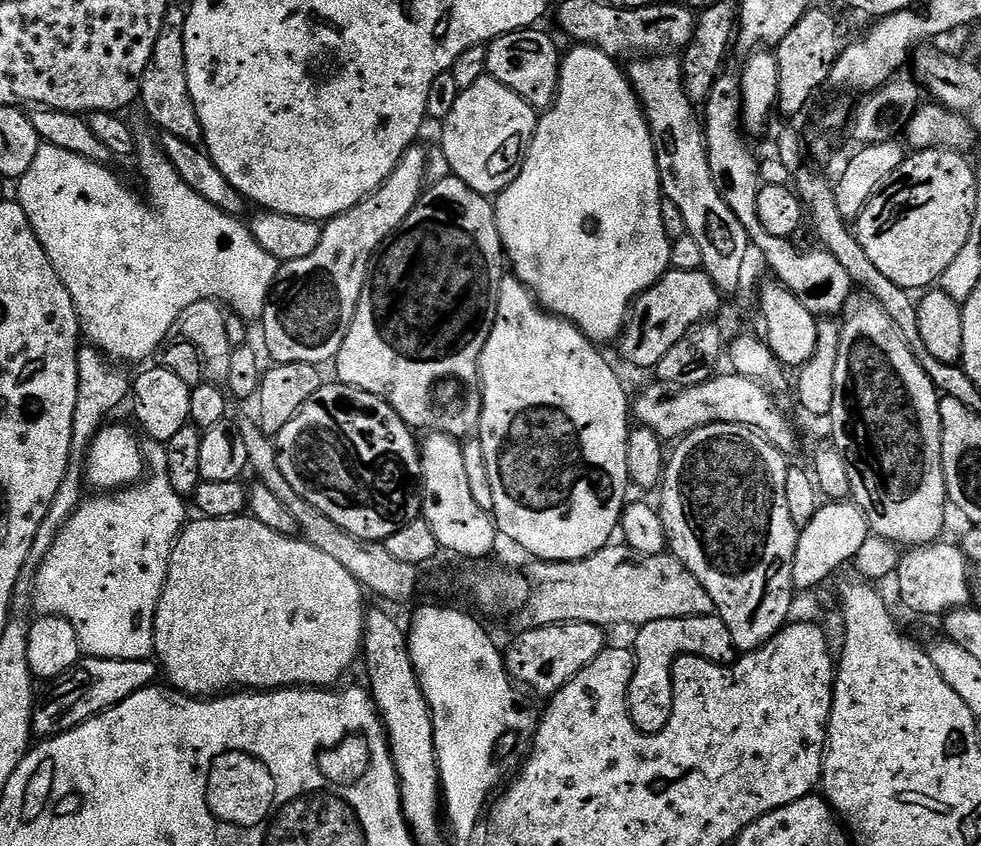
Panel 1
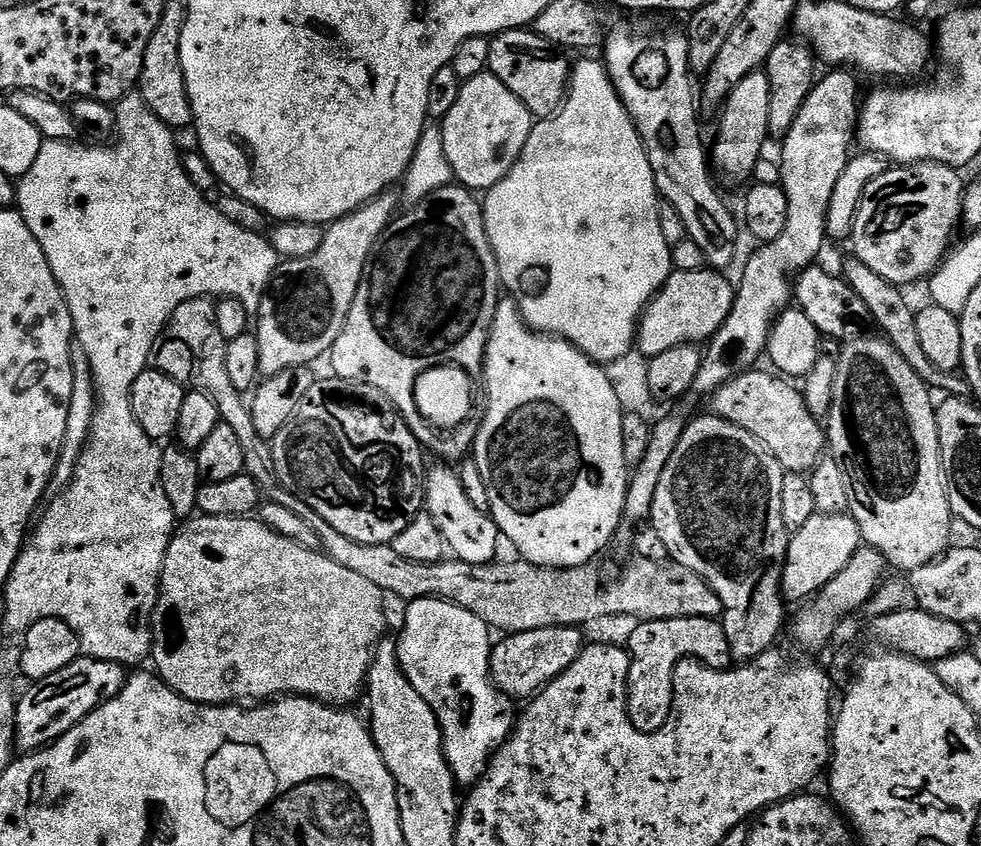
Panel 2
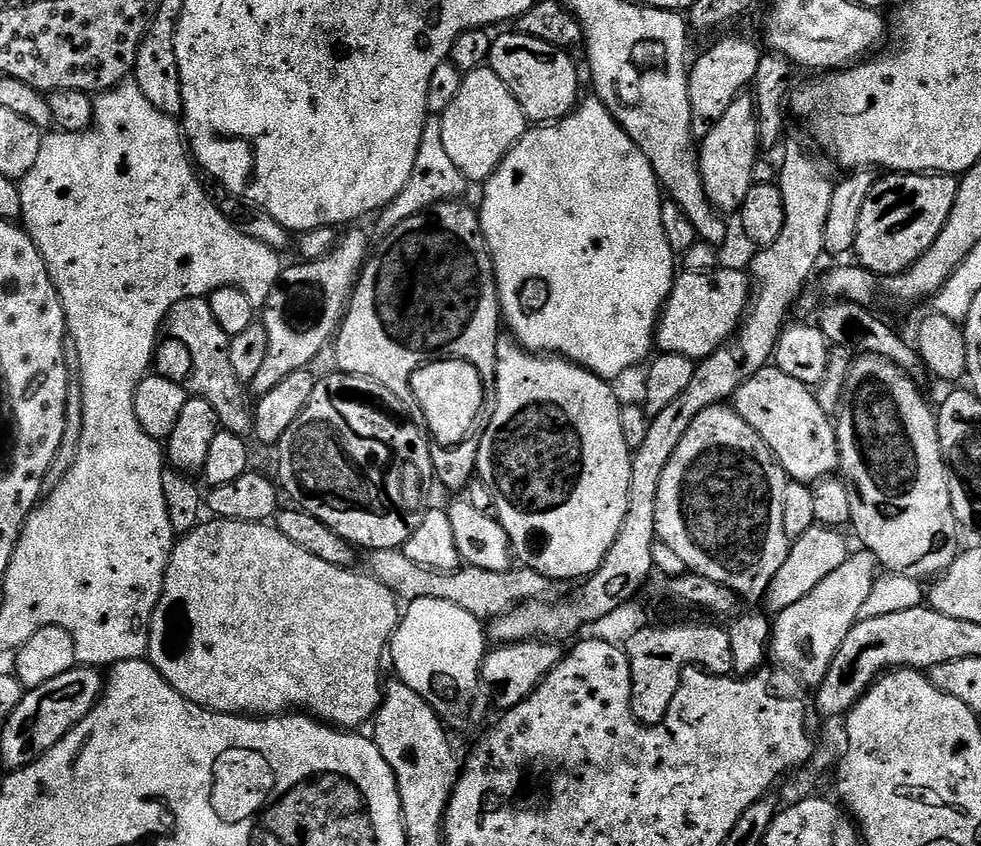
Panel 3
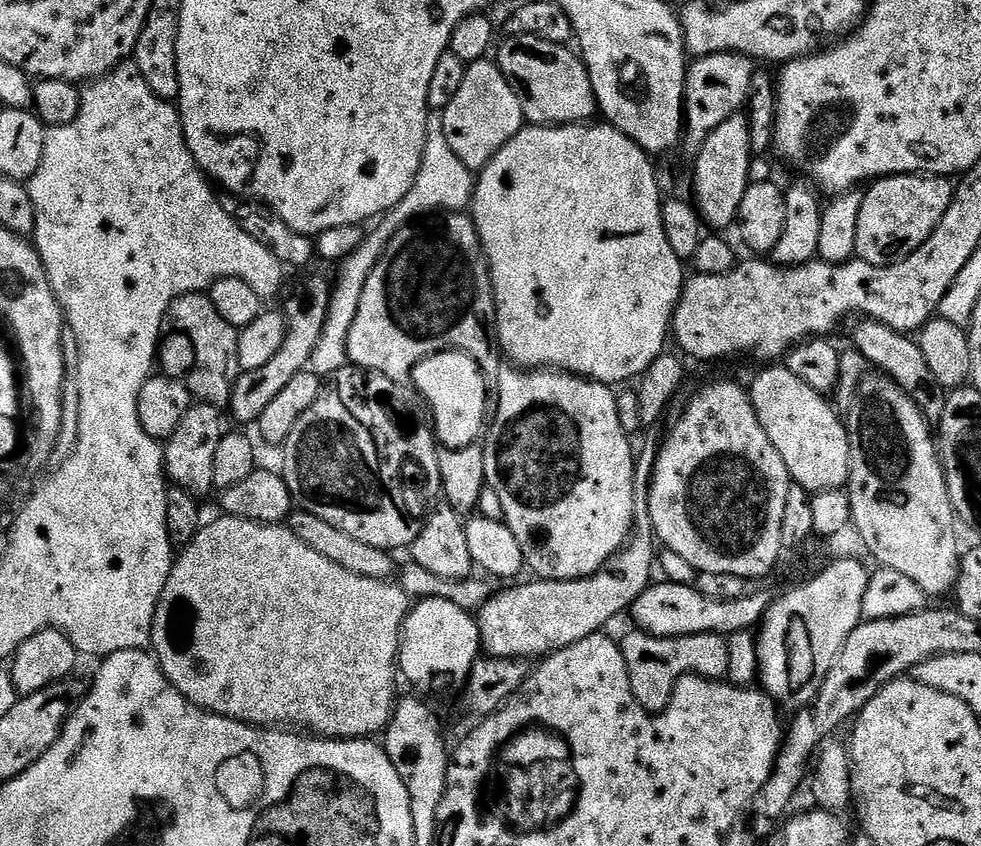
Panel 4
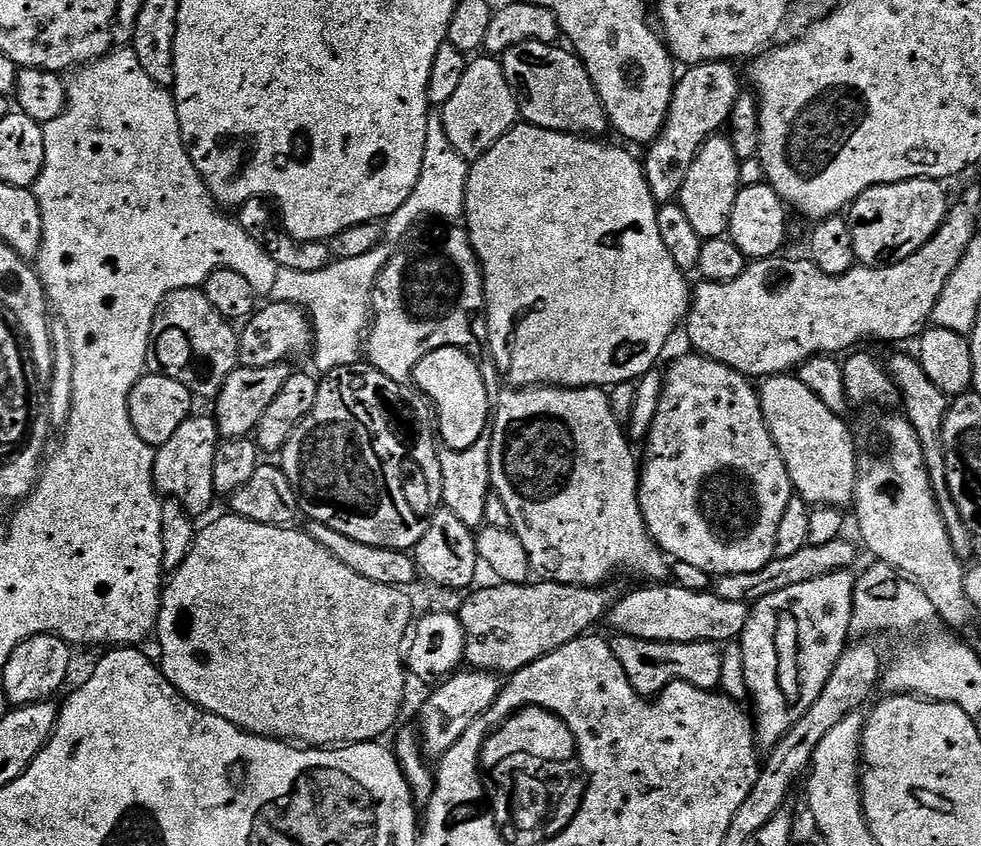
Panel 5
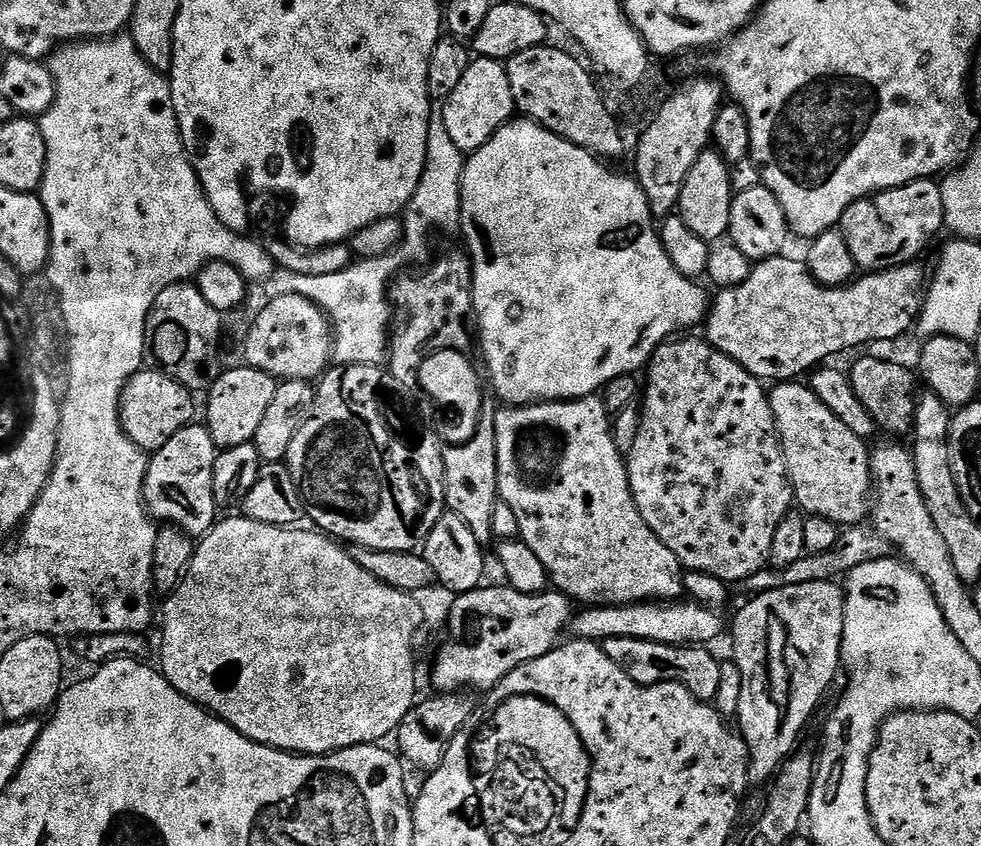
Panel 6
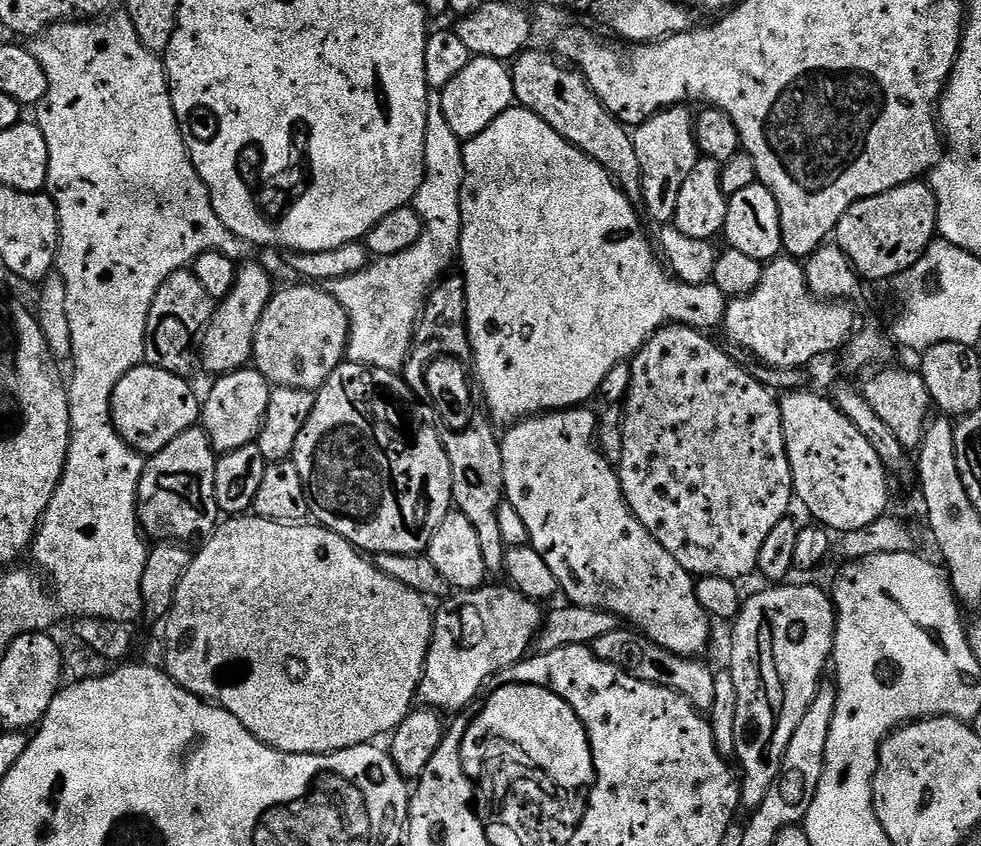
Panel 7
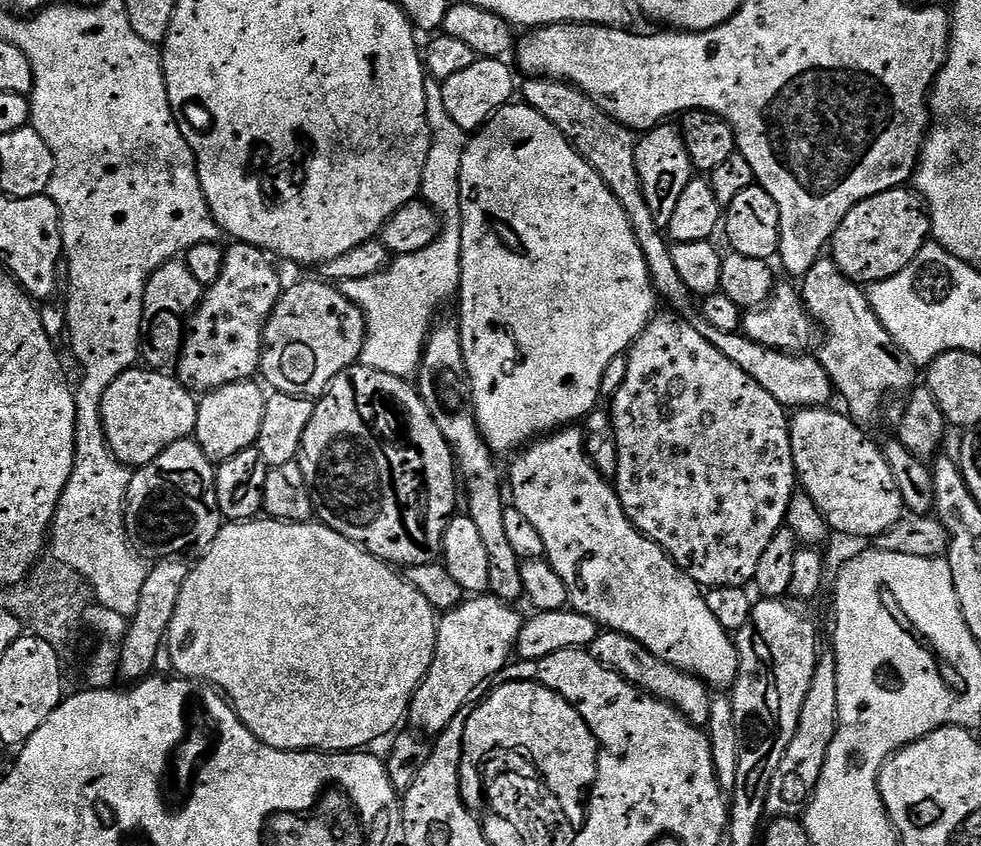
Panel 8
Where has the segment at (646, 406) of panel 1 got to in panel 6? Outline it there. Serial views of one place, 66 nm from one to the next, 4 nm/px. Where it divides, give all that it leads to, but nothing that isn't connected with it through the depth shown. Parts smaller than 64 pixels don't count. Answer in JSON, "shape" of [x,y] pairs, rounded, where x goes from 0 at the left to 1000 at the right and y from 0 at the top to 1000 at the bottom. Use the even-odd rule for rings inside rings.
{"shape":[[[795,452],[790,455],[791,460],[786,460],[783,474],[787,481],[789,489],[789,499],[791,500],[791,513],[795,517],[795,527],[799,532],[799,545],[803,552],[803,569],[807,572],[807,585],[810,595],[813,597],[817,606],[824,610],[837,610],[838,612],[846,612],[846,617],[857,622],[872,622],[874,619],[882,618],[883,611],[887,605],[887,587],[891,582],[891,573],[889,570],[889,541],[887,538],[887,530],[882,521],[878,520],[875,513],[871,513],[871,508],[865,508],[859,499],[854,499],[854,494],[850,494],[850,489],[846,489],[846,485],[842,485],[842,480],[838,480],[838,475],[829,466],[827,457],[820,452]]]}

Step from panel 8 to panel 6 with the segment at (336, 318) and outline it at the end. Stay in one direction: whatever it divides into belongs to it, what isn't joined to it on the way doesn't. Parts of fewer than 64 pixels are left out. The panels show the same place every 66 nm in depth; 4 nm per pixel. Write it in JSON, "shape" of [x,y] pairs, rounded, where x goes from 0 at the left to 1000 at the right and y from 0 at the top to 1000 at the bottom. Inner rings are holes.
{"shape":[[[304,348],[278,350],[272,356],[273,361],[261,374],[261,379],[253,388],[253,398],[249,402],[249,421],[252,434],[262,435],[271,442],[280,444],[282,450],[312,449],[321,450],[330,443],[339,424],[338,403],[340,394],[334,375],[320,357],[308,352]]]}

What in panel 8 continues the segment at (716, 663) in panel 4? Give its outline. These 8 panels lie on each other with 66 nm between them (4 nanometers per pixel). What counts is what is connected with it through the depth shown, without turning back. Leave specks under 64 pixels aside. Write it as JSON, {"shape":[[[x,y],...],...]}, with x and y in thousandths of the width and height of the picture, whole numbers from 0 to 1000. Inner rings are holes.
{"shape":[[[614,745],[606,754],[601,770],[610,784],[618,787],[618,792],[626,792],[626,797],[648,813],[653,813],[659,820],[678,827],[683,836],[690,837],[708,861],[718,861],[721,857],[728,823],[722,810],[712,800],[696,794],[694,790],[688,790],[683,783],[675,783],[675,778],[663,773],[663,768],[654,764],[654,759],[633,747]]]}

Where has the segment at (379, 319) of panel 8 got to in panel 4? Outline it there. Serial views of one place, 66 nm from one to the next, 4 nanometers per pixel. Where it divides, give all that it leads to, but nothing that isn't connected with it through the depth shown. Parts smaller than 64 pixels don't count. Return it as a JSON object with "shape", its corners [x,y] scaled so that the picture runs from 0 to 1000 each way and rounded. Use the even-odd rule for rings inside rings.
{"shape":[[[444,130],[437,131],[434,177],[430,182],[430,196],[426,196],[426,210],[422,210],[422,220],[418,220],[418,229],[414,229],[414,234],[410,234],[406,243],[386,257],[382,266],[384,270],[380,274],[376,273],[369,291],[365,291],[365,296],[361,296],[361,300],[357,300],[357,305],[353,305],[346,313],[347,323],[343,326],[343,336],[340,331],[337,337],[338,351],[332,371],[332,385],[328,390],[328,400],[324,400],[324,409],[320,409],[318,415],[316,437],[321,444],[333,447],[352,434],[356,388],[365,366],[365,357],[369,352],[369,338],[373,338],[373,329],[377,329],[377,319],[381,319],[385,305],[389,305],[398,281],[402,281],[406,272],[416,268],[425,258],[432,258],[437,253],[472,252],[480,242],[482,221],[482,200],[476,199],[459,177],[451,149],[450,134]]]}

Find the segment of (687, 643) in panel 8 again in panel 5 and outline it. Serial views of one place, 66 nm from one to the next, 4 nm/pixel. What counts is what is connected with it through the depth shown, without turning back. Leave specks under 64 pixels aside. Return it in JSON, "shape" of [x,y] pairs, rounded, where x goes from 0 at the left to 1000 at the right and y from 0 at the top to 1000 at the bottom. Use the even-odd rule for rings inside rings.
{"shape":[[[539,456],[536,459],[519,457],[518,463],[514,463],[510,469],[504,473],[504,495],[499,501],[499,514],[502,521],[499,522],[499,560],[502,561],[502,580],[510,586],[512,593],[515,595],[516,603],[519,604],[519,617],[521,619],[521,628],[526,630],[526,635],[532,641],[532,645],[536,645],[536,655],[538,663],[542,670],[543,677],[551,687],[562,688],[565,690],[586,690],[588,693],[612,693],[627,678],[633,671],[636,676],[641,676],[644,681],[649,681],[649,687],[652,688],[677,688],[683,681],[683,662],[682,658],[674,650],[672,643],[665,637],[664,631],[661,630],[661,623],[656,616],[656,605],[652,600],[652,559],[650,557],[650,539],[644,535],[645,526],[642,524],[641,517],[638,514],[637,507],[626,494],[626,485],[622,485],[622,475],[620,474],[621,465],[615,457],[609,456],[607,459],[569,459],[566,456]]]}

